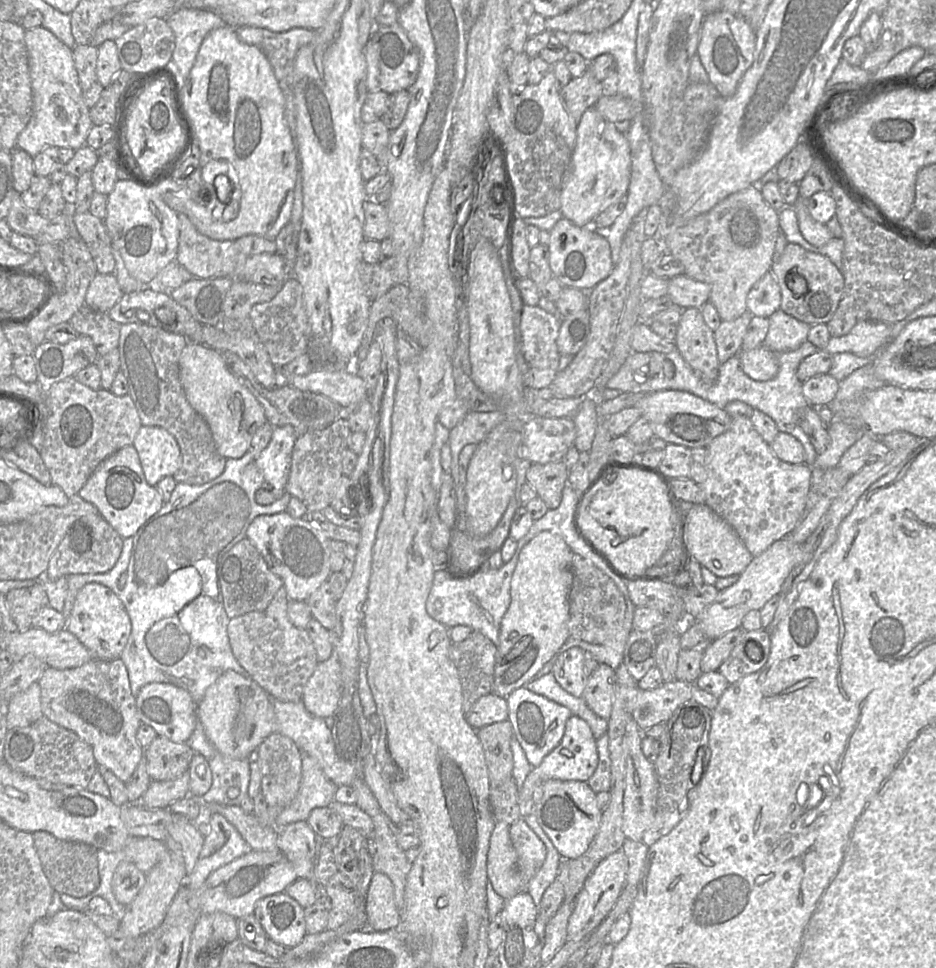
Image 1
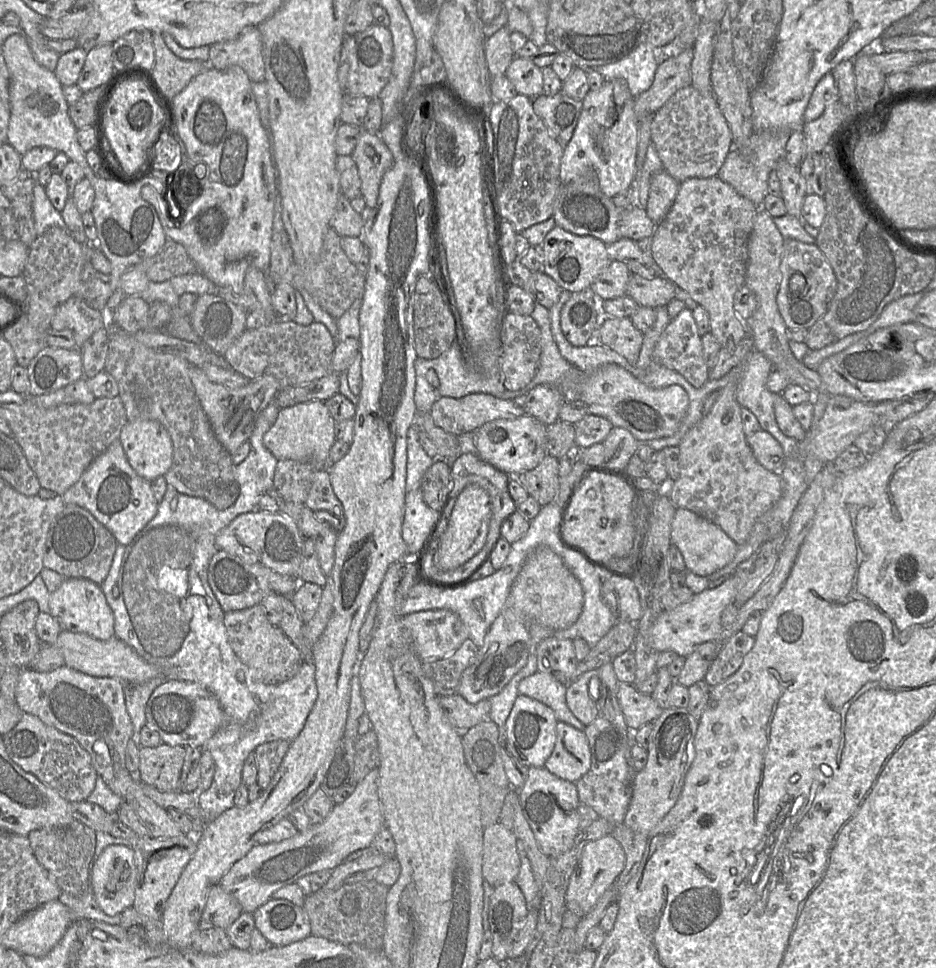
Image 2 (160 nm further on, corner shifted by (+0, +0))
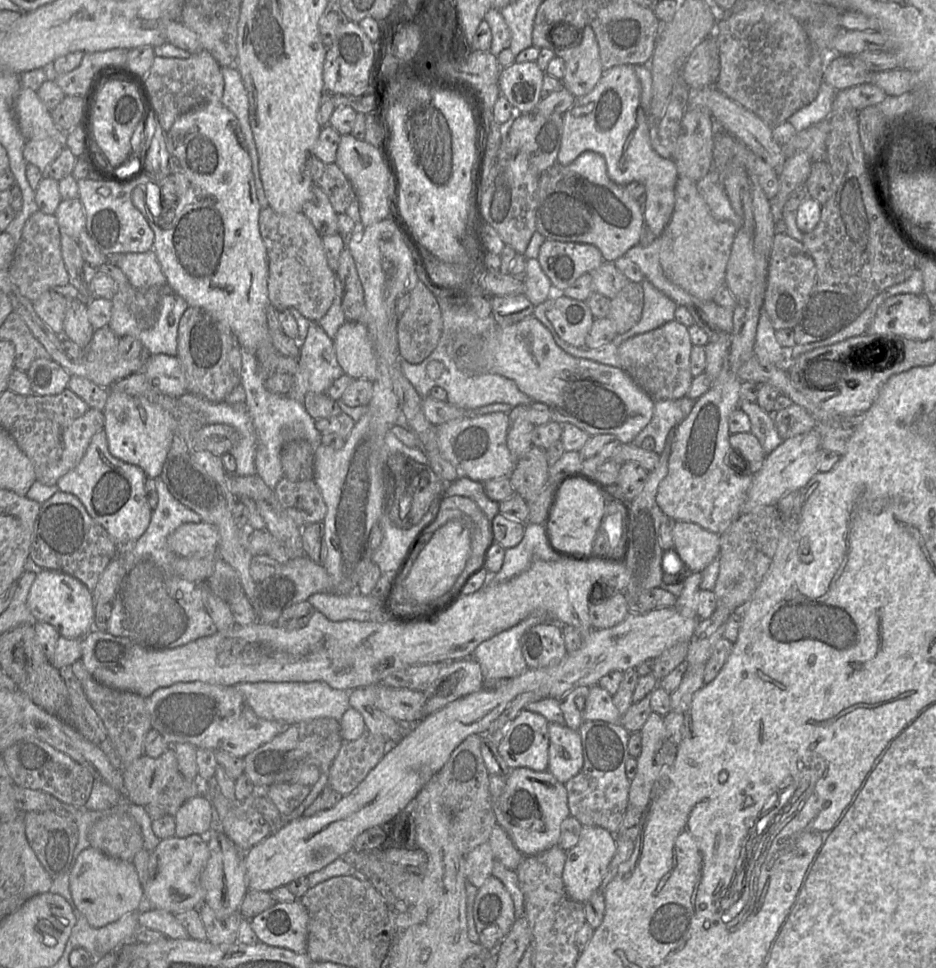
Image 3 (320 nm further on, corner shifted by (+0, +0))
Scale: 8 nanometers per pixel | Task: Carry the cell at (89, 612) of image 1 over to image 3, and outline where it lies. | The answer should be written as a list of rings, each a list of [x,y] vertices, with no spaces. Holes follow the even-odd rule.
[[[53,570],[36,574],[30,588],[27,606],[38,622],[52,625],[60,637],[81,639],[94,629],[95,602],[92,591],[76,578]]]

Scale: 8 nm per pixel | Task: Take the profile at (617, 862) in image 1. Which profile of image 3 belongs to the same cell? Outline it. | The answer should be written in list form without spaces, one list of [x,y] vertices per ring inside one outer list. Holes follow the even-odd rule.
[[[583,826],[578,843],[566,851],[562,879],[568,896],[580,903],[600,888],[609,864],[616,853],[615,834],[599,826]]]

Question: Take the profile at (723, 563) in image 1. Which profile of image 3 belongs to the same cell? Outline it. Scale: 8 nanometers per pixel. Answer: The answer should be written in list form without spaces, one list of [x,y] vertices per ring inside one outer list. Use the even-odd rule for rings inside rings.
[[[676,522],[674,551],[693,573],[703,571],[720,553],[720,535],[691,522]]]

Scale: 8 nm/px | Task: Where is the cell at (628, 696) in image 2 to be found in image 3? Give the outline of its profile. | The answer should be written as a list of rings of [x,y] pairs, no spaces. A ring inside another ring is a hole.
[[[599,685],[590,687],[581,712],[584,721],[619,723],[622,717],[613,703],[612,695]]]

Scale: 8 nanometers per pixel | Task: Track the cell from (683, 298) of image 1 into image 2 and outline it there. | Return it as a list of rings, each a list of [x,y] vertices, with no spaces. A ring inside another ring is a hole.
[[[632,274],[626,291],[626,296],[635,300],[640,306],[657,308],[667,305],[675,299],[676,286],[666,277],[645,279]]]

